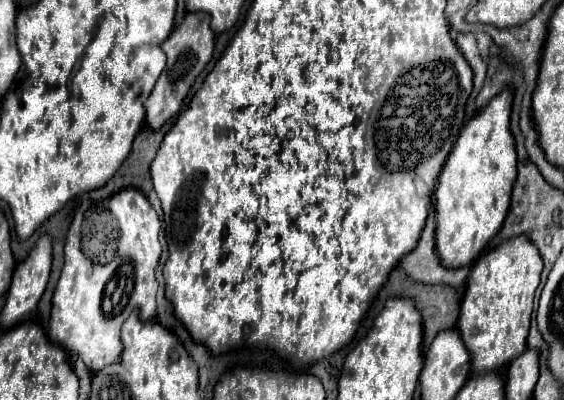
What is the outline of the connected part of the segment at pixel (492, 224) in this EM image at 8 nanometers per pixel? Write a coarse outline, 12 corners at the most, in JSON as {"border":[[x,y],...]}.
{"border":[[513,92],[461,130],[435,188],[437,254],[475,260],[517,180]]}

